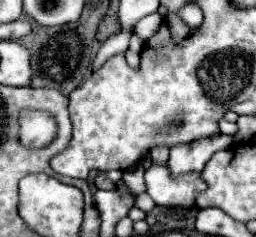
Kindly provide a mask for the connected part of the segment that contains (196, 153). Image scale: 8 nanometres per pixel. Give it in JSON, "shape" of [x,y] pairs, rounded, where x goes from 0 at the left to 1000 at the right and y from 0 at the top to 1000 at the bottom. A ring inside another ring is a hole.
{"shape":[[[844,561],[813,586],[766,586],[766,603],[695,603],[664,629],[656,705],[680,738],[734,730],[734,722],[789,722],[805,679],[828,662],[828,646],[883,629],[914,603],[906,570]]]}

